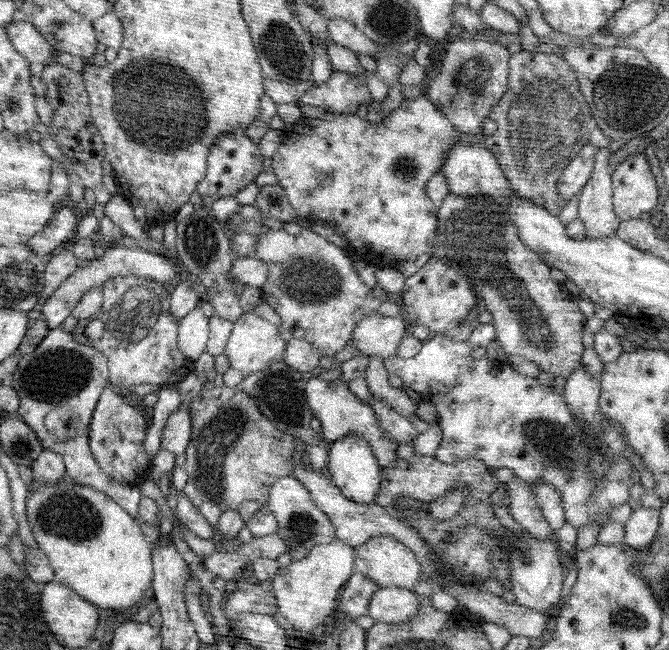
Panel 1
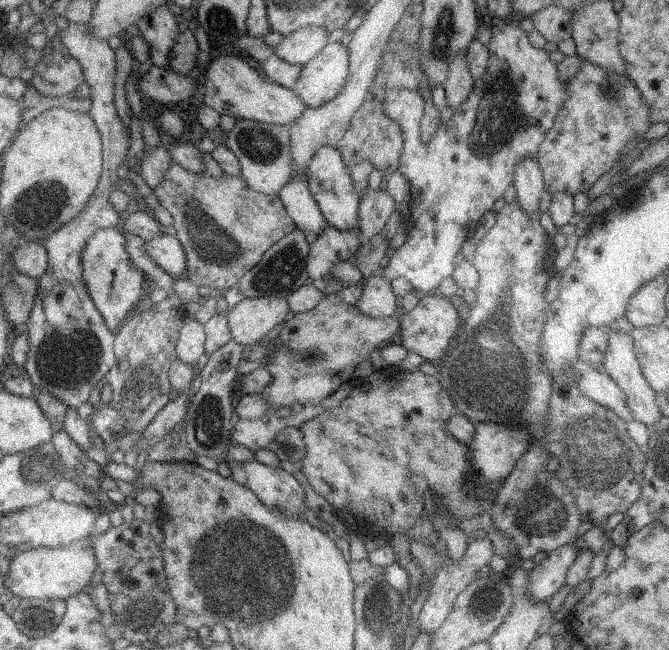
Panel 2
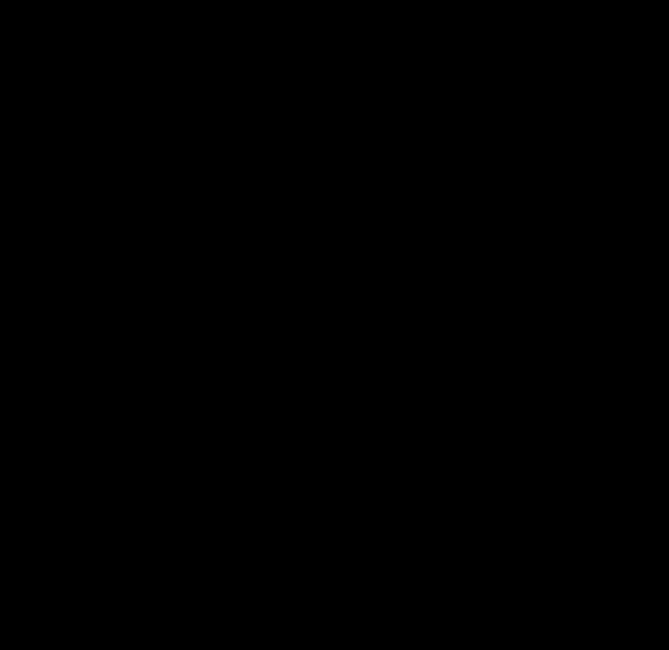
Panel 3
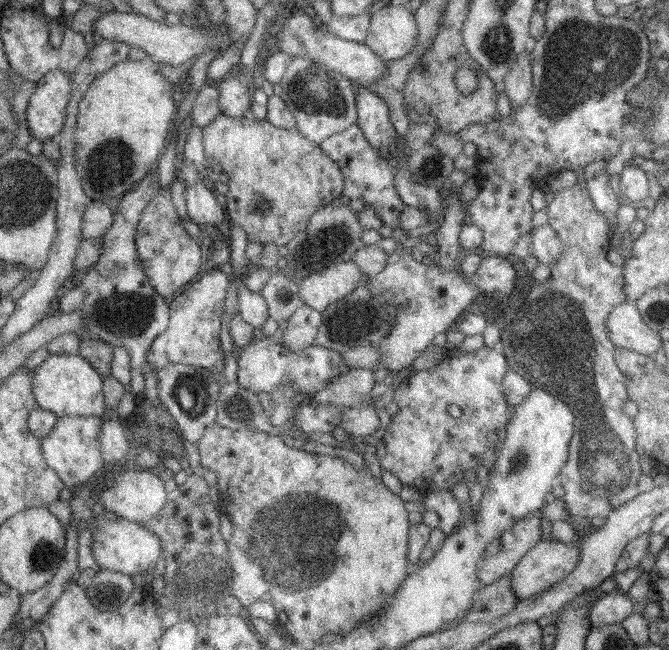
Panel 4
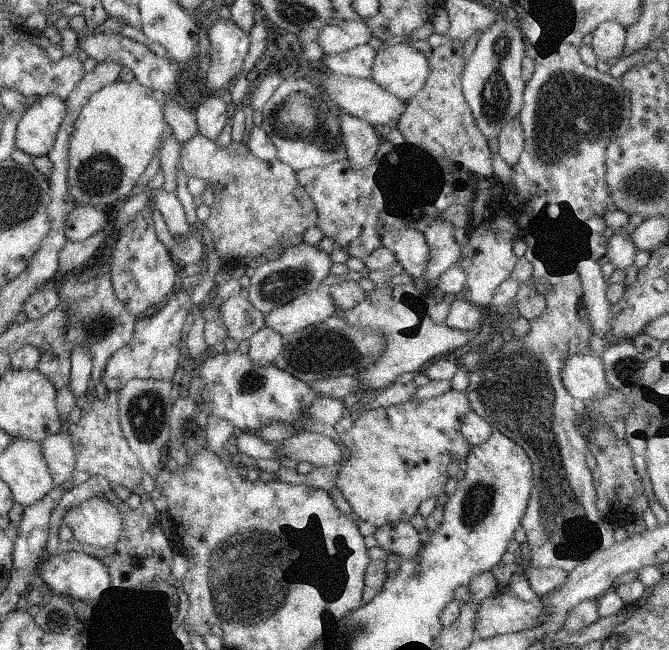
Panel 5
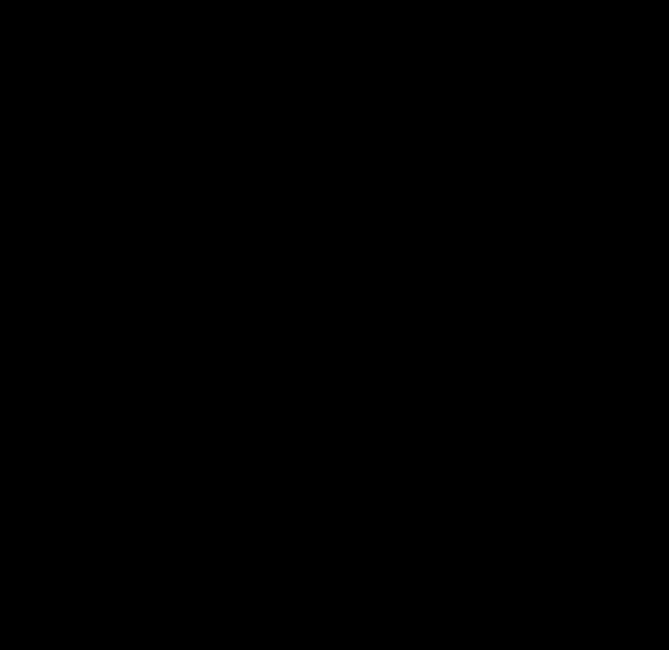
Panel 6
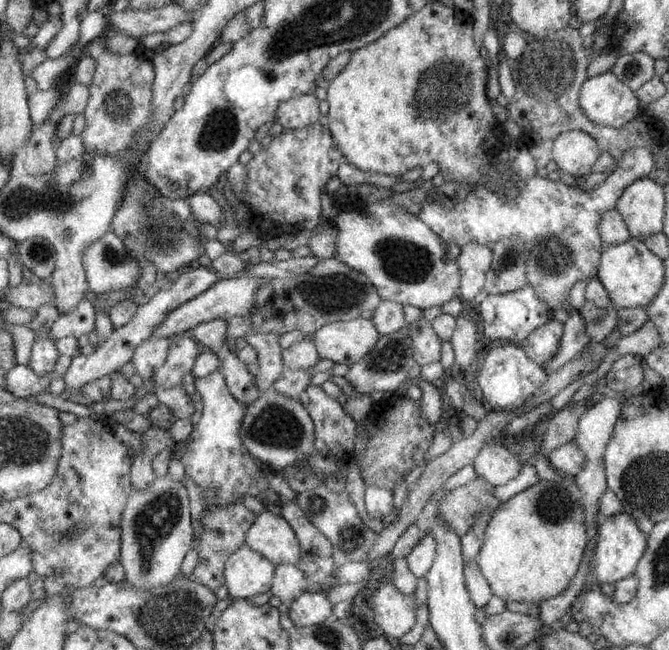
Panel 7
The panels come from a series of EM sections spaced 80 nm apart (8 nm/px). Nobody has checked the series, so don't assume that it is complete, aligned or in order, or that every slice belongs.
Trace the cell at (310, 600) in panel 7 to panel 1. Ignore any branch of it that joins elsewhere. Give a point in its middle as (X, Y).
(394, 604)

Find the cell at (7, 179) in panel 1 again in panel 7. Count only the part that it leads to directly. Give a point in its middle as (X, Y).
(605, 101)

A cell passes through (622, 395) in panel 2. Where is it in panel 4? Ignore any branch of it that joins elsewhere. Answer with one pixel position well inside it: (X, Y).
(625, 328)

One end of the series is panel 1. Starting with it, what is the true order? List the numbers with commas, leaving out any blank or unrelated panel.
1, 2, 4, 5, 7

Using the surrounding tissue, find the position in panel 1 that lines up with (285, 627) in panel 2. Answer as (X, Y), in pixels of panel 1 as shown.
(176, 48)

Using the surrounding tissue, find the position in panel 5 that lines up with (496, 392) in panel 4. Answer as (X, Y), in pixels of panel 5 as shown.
(459, 434)

